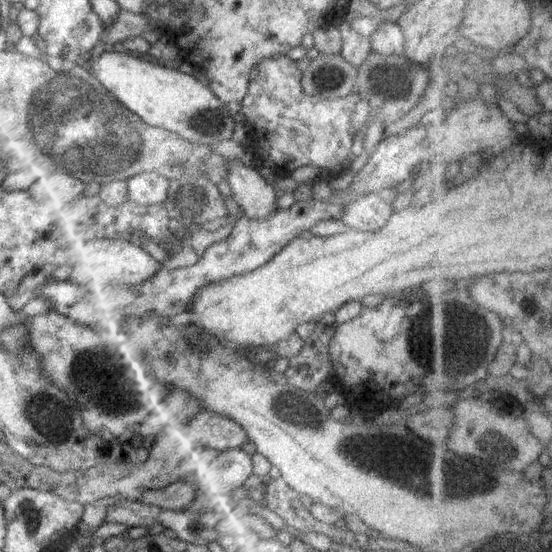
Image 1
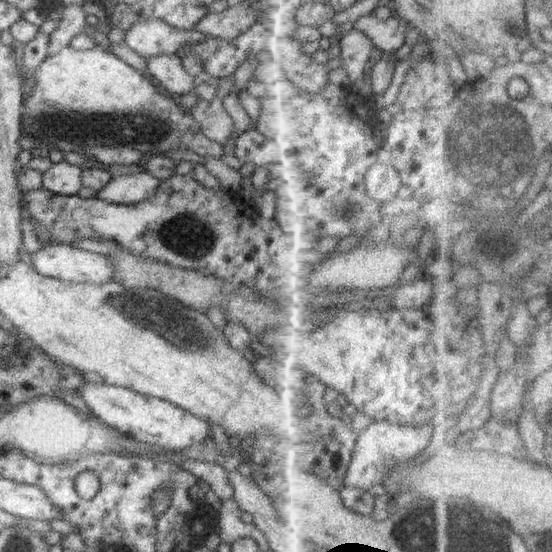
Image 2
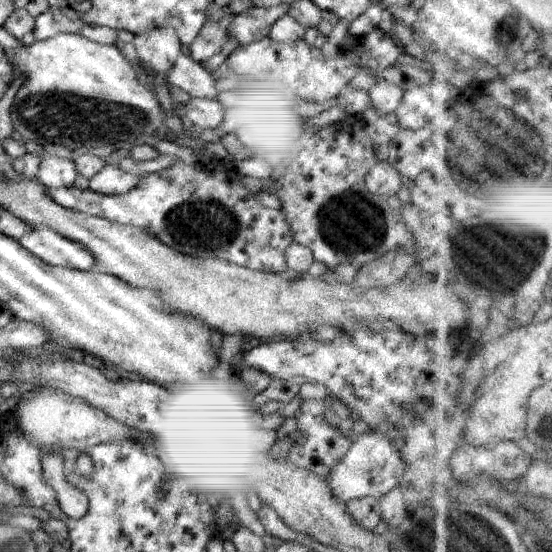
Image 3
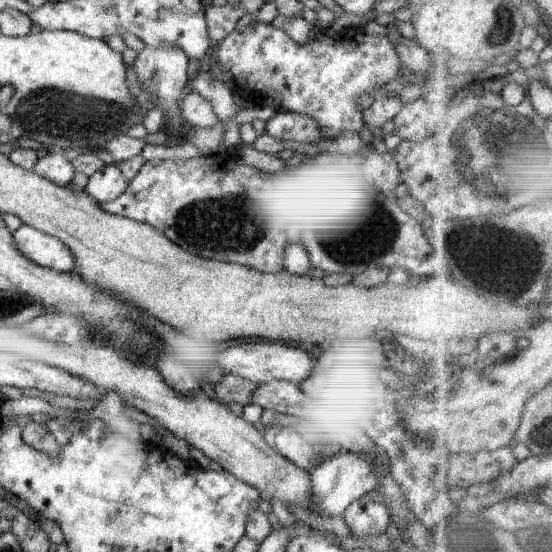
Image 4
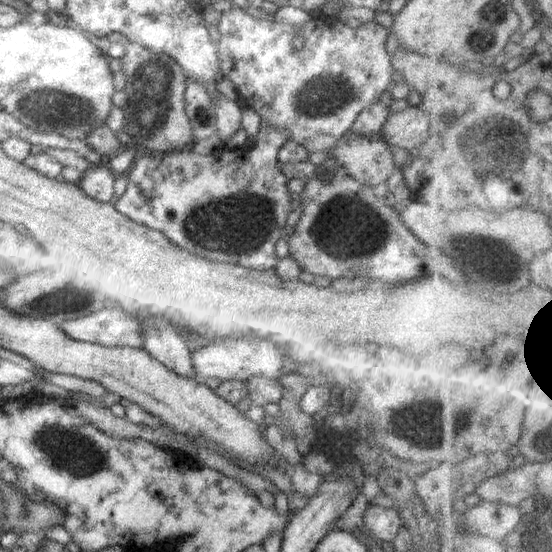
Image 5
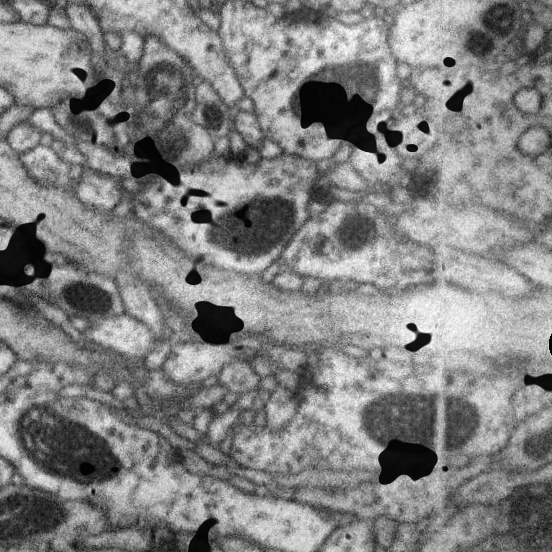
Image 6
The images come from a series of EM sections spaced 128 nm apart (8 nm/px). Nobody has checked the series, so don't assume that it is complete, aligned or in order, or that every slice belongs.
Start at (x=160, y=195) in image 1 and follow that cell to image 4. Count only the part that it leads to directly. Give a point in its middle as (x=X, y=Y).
(x=107, y=184)

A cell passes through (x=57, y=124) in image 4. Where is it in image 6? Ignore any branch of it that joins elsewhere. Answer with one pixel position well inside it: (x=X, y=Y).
(x=40, y=65)

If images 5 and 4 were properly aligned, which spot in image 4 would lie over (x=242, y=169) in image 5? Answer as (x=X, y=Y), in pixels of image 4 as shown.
(x=249, y=171)

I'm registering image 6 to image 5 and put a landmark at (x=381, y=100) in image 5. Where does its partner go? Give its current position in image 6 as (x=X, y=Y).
(x=388, y=102)

